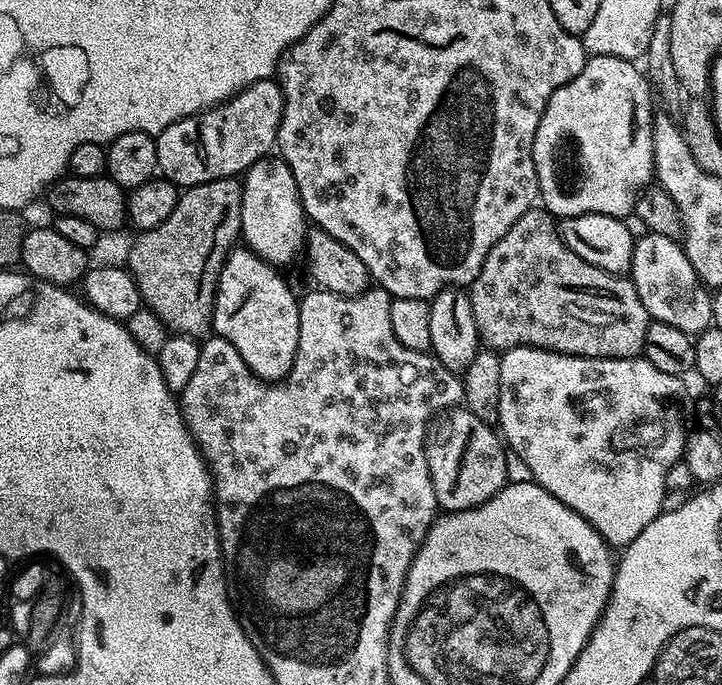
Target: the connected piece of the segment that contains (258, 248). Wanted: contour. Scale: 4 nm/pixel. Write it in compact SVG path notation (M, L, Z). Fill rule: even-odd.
M265 158L243 173L240 189L240 234L243 243L268 264L283 266L306 248L306 217L294 174L283 159Z

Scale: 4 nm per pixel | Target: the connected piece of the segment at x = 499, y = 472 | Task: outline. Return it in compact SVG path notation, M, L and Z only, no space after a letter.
M473 419L471 423L472 432L462 433L456 428L448 431L444 426L437 432L435 429L425 449L437 505L450 514L485 504L508 482L509 459L503 439L485 421Z

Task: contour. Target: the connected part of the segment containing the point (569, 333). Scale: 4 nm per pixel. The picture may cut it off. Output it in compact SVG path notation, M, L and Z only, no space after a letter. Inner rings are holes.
M534 206L502 234L500 241L486 254L482 270L470 285L474 322L479 343L488 350L530 346L551 352L586 358L639 357L650 323L646 306L627 275L615 276L574 254L560 237L560 229L551 212Z

